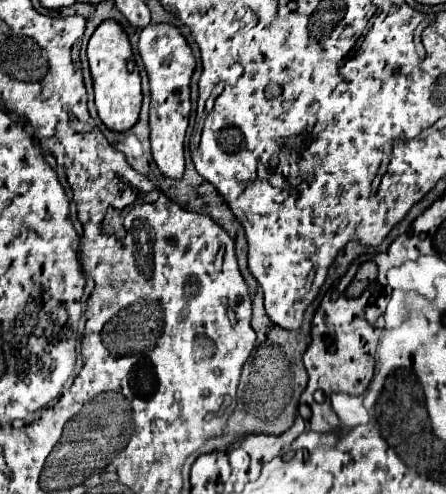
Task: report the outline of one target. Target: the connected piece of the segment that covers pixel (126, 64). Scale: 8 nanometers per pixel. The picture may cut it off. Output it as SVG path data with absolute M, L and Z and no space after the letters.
M110 19L94 31L88 43L88 61L94 79L96 109L102 123L112 131L128 131L138 121L142 107L142 89L140 89L140 73L134 65L128 35L124 33L118 21Z

